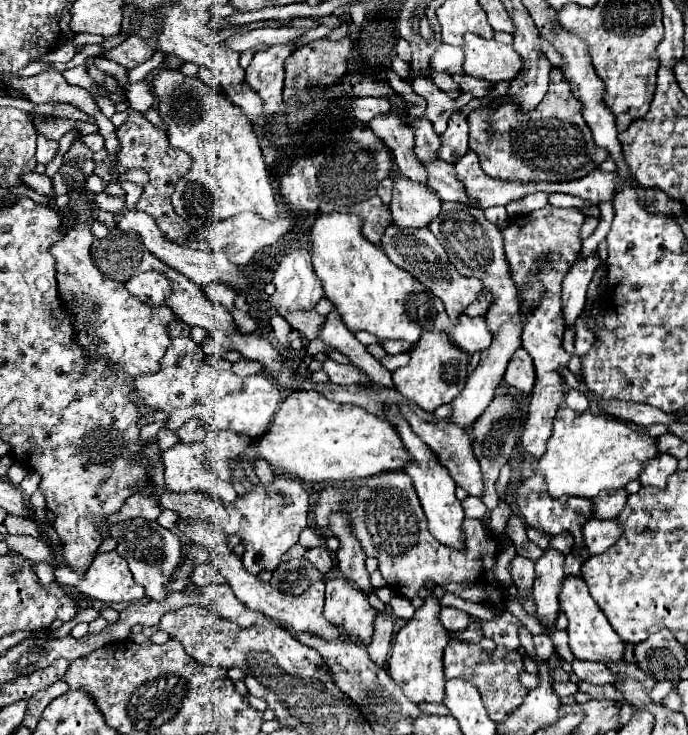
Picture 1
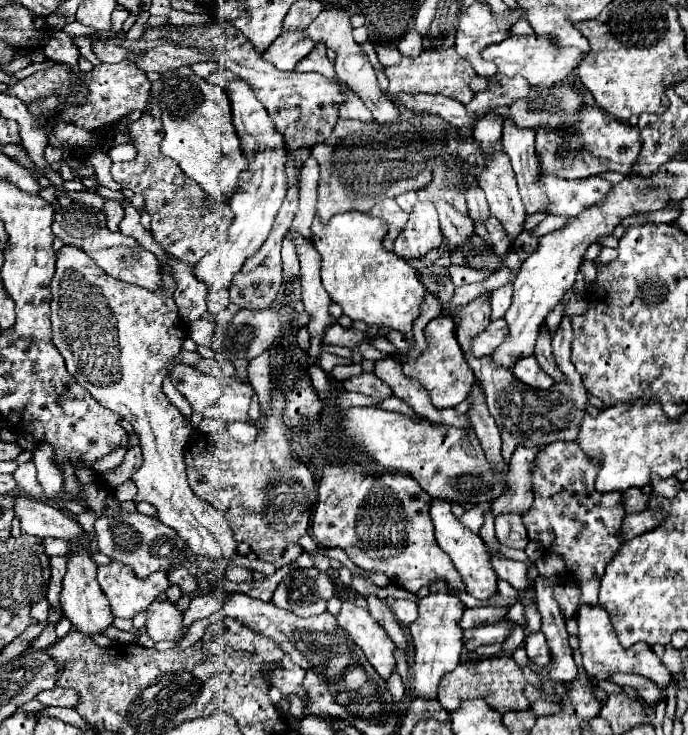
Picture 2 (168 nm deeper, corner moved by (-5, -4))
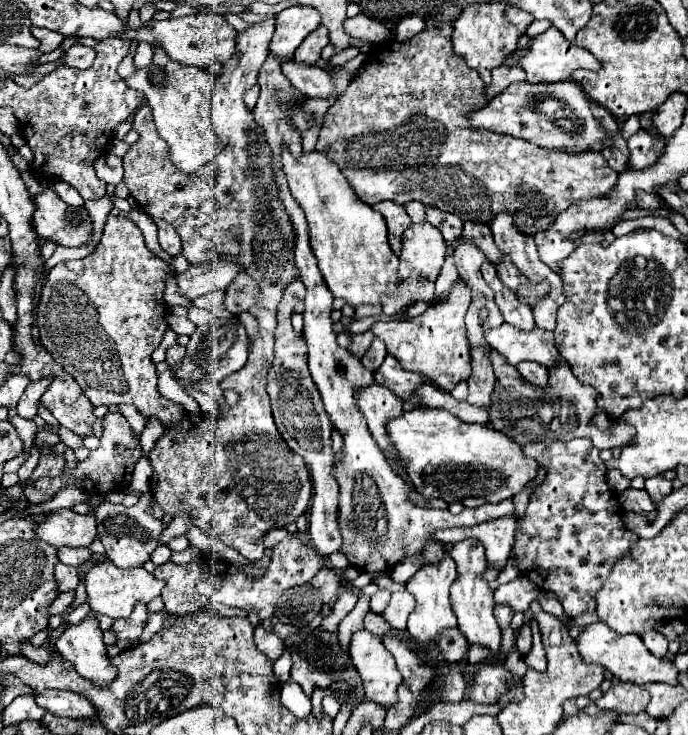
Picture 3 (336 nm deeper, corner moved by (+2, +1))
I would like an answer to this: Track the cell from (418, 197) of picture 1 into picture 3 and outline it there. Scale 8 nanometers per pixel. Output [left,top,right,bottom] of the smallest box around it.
[381,222,447,314]

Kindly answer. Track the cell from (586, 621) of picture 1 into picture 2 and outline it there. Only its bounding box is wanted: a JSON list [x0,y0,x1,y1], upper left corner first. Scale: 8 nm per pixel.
[578,605,670,685]

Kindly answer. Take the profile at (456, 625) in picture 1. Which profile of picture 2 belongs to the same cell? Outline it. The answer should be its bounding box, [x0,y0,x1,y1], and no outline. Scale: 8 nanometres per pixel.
[458,605,508,629]

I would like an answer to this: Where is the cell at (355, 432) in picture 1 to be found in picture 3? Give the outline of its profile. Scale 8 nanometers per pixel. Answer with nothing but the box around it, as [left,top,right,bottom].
[387,408,539,508]

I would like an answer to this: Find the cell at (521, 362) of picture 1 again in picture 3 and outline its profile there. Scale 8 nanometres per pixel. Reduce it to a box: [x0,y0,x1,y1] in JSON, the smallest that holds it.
[517,362,549,388]

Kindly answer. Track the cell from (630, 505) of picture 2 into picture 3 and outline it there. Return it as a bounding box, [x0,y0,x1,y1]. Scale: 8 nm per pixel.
[619,488,655,520]

